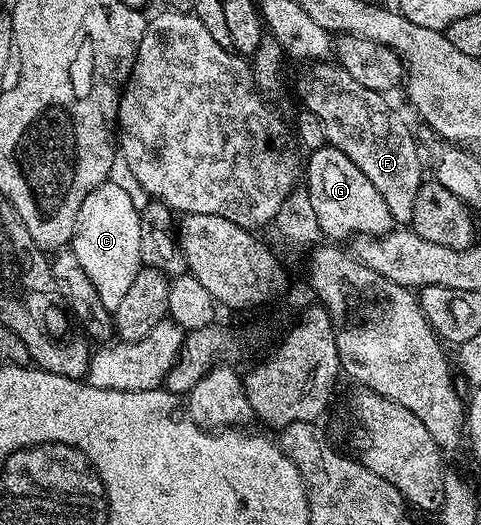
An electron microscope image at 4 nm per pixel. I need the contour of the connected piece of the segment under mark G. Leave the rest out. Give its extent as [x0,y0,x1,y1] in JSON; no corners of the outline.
[306,145,394,240]

